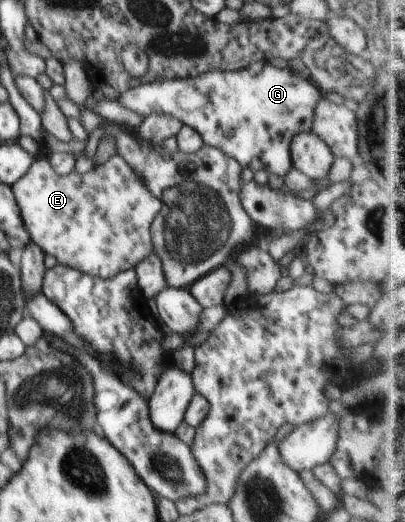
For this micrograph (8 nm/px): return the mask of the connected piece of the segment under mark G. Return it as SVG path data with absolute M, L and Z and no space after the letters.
M252 62L246 69L238 71L210 71L196 78L171 79L140 84L119 92L116 102L144 117L164 114L183 125L190 126L201 136L203 145L219 149L223 154L234 158L242 169L248 168L251 174L260 170L287 178L293 168L291 158L292 140L302 132L311 131L315 108L324 94L316 84L297 76L290 68L276 68L272 64Z

